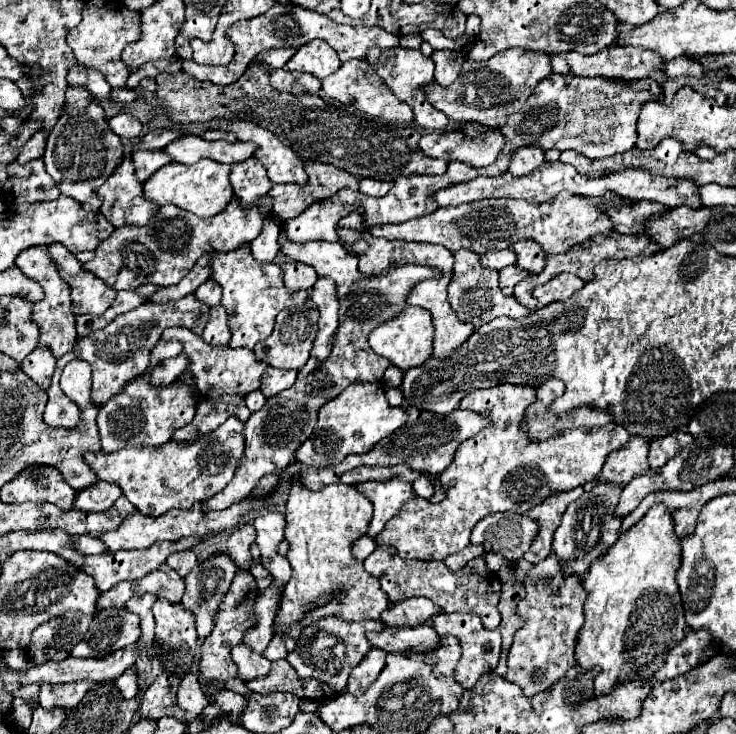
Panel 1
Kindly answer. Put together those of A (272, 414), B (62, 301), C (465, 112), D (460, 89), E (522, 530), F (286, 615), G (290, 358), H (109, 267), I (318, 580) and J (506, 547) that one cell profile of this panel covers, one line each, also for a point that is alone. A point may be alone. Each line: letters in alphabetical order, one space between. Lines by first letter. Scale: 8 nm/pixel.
A
B
C D
E J
F I
G
H

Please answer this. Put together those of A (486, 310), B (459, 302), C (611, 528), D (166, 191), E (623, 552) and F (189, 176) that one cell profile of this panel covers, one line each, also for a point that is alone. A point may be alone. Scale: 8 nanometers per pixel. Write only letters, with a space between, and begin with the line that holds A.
A B
C
D F
E

